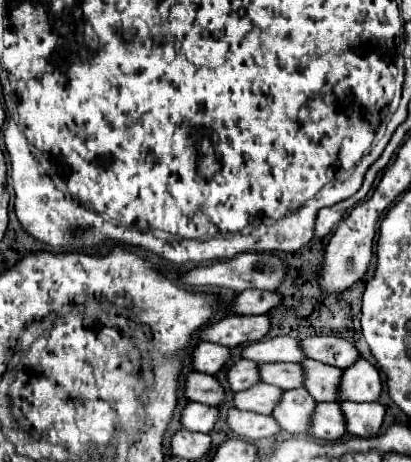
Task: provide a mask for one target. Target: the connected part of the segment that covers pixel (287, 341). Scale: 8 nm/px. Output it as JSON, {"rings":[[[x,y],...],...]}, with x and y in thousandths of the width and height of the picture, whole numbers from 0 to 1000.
{"rings":[[[669,729],[625,738],[591,755],[591,773],[630,786],[727,786],[747,777],[742,760],[732,755],[732,742],[713,729]]]}

